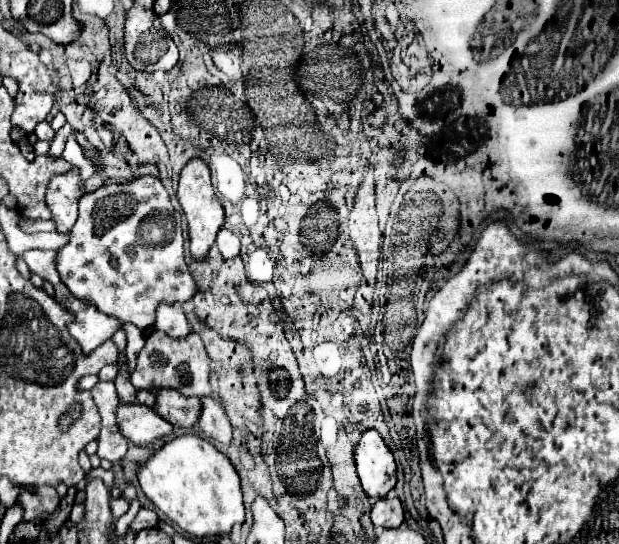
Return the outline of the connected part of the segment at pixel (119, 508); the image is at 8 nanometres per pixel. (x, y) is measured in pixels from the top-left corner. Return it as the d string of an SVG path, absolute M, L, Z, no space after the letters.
M120 497L117 499L111 499L110 508L114 519L117 520L120 516L125 514L129 509L129 505L129 500L125 498Z

